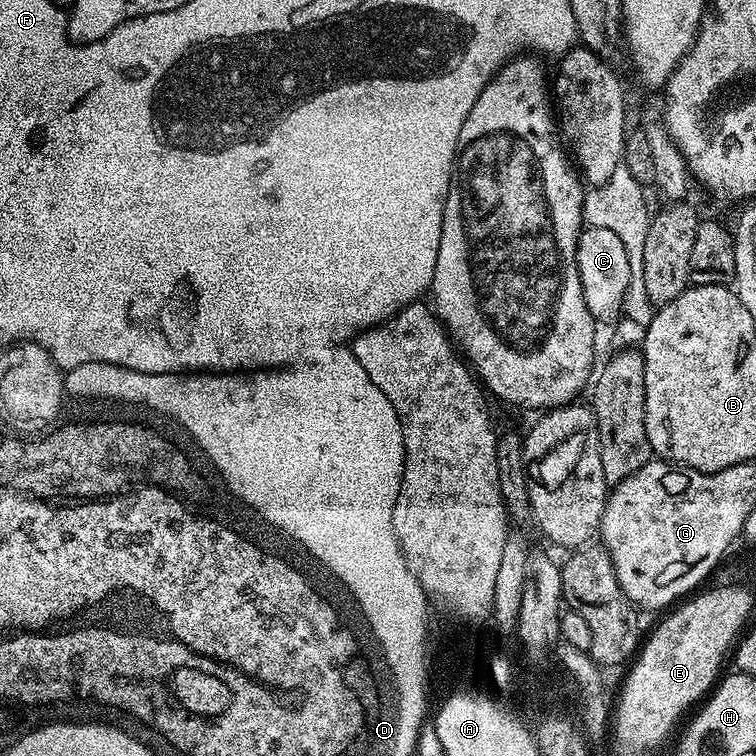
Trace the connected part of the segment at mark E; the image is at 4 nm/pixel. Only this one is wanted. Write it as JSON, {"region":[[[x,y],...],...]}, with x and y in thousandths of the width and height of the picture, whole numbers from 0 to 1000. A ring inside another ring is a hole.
{"region":[[[976,774],[942,775],[938,776],[938,783],[922,782],[914,791],[906,792],[898,802],[890,803],[882,811],[885,815],[858,841],[856,837],[854,845],[835,880],[837,884],[832,886],[831,896],[827,897],[815,926],[820,933],[820,947],[815,947],[815,976],[821,978],[827,987],[836,985],[836,981],[844,981],[843,988],[852,991],[873,981],[874,975],[884,979],[890,972],[889,962],[898,955],[899,946],[914,931],[925,933],[940,917],[954,893],[952,882],[958,878],[958,866],[962,862],[964,866],[966,858],[975,851],[976,843],[985,835],[987,827],[991,824],[991,821],[988,823],[989,813],[995,810],[992,778]]]}

